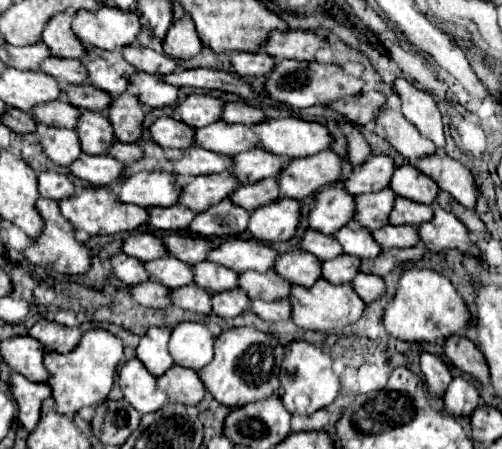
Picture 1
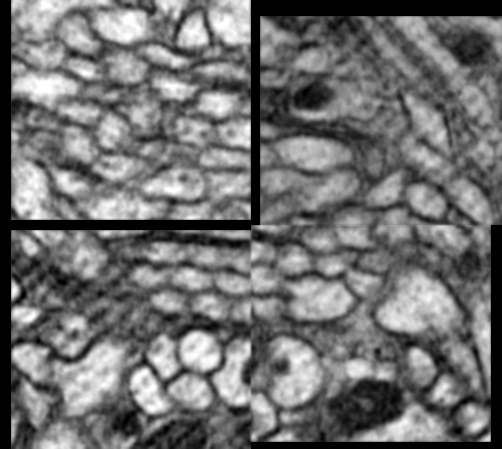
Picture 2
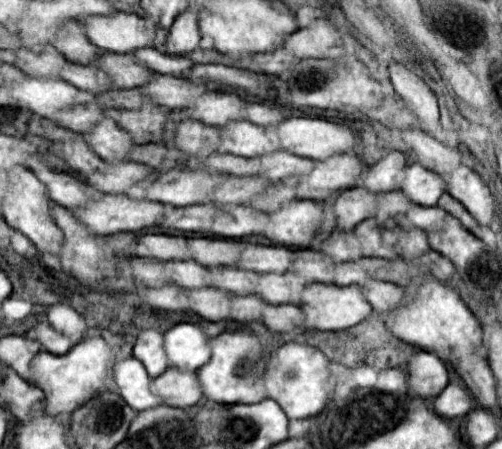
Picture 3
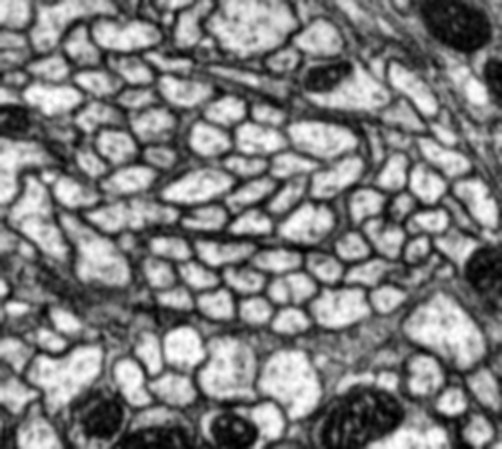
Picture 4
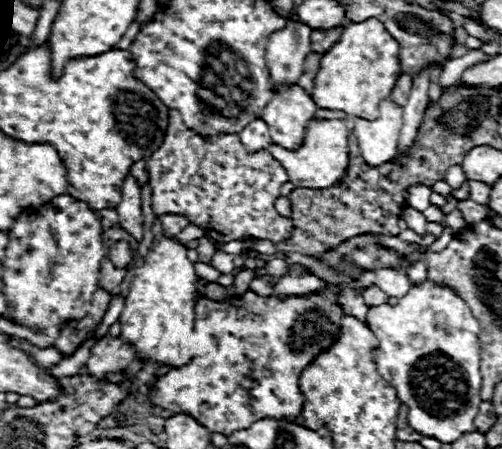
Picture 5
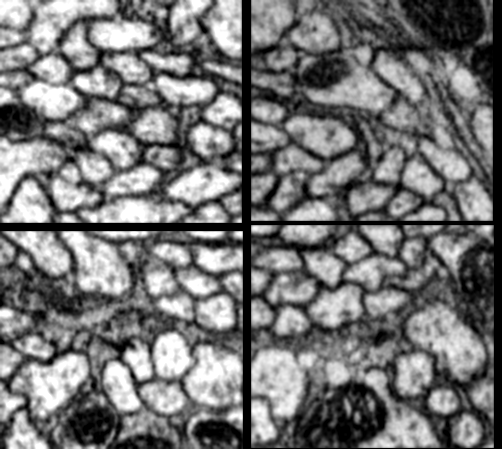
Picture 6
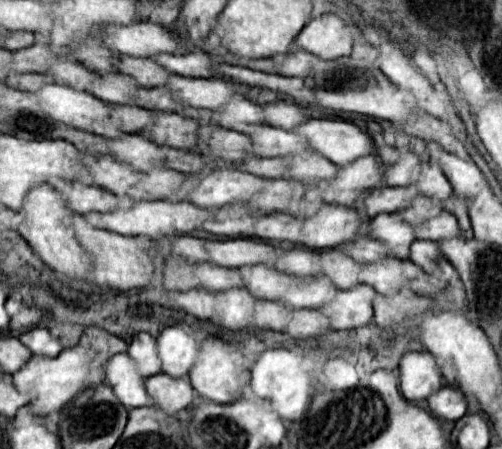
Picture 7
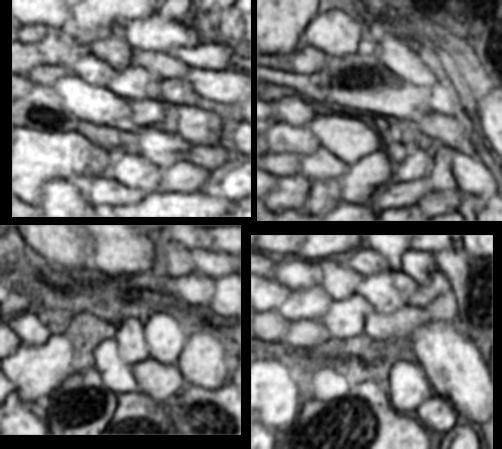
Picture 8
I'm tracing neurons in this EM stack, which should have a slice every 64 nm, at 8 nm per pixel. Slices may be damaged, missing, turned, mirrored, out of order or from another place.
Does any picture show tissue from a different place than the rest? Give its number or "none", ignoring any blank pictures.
5

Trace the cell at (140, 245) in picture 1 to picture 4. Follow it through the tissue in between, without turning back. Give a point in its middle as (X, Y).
(178, 249)

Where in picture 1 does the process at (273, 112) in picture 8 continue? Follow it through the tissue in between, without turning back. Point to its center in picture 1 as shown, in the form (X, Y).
(199, 110)

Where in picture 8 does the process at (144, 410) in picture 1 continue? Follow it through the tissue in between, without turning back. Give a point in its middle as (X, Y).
(116, 375)

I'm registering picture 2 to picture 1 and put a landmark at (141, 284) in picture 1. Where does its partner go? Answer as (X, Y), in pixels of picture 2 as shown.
(151, 289)

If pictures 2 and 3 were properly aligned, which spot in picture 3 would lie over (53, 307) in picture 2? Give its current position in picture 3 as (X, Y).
(43, 302)

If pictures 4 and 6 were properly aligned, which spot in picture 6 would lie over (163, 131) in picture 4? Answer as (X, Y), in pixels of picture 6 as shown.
(154, 129)

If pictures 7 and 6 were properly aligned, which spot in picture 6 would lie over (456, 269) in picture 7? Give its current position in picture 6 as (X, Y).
(448, 268)

